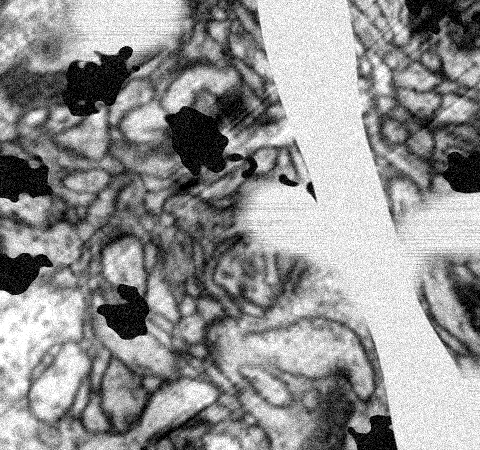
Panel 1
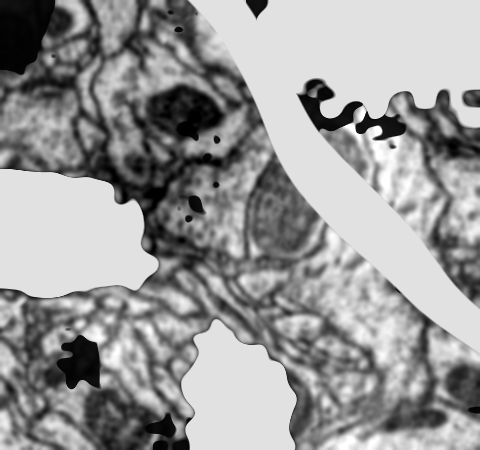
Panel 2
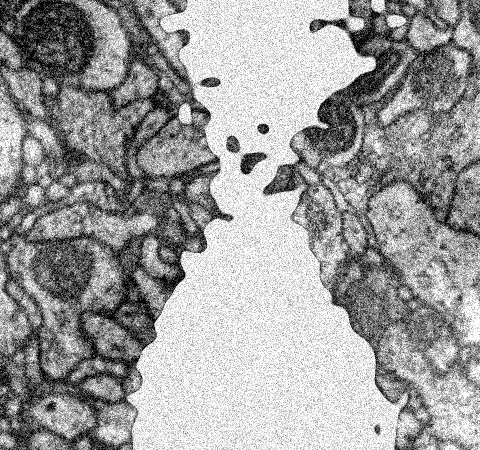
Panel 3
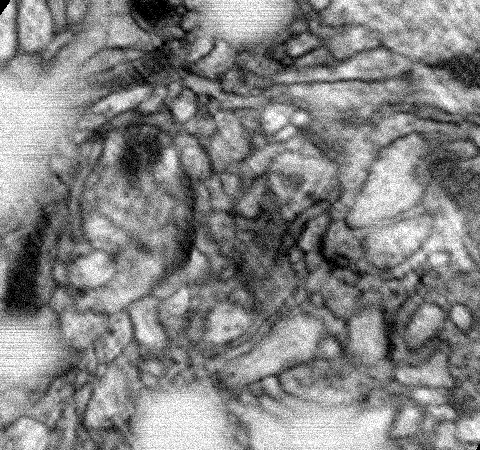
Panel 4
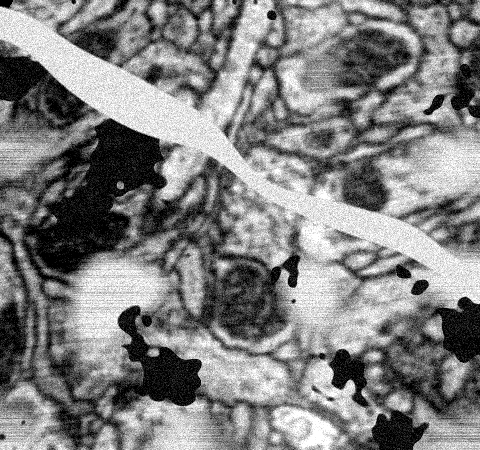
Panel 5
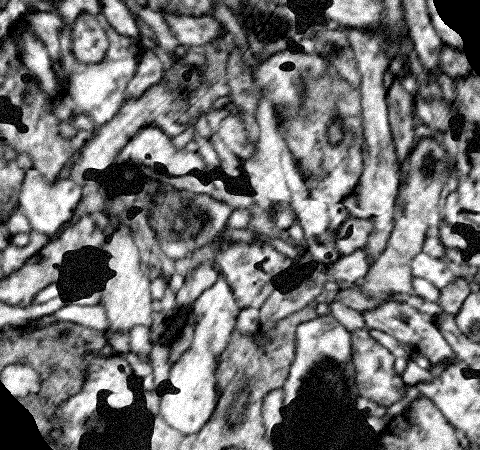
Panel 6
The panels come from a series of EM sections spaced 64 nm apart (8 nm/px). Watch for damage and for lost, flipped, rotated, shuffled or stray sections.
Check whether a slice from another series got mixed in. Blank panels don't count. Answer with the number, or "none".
3

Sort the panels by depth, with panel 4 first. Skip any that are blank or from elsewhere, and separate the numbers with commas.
4, 1, 6, 5, 2

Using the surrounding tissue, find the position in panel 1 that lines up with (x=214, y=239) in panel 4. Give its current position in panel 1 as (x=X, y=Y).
(x=175, y=217)

